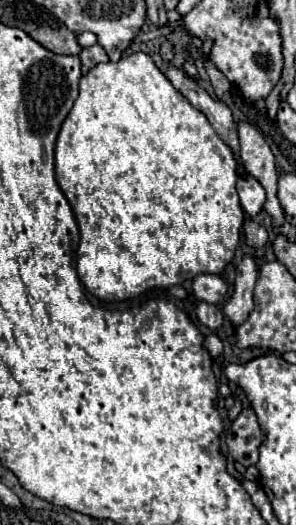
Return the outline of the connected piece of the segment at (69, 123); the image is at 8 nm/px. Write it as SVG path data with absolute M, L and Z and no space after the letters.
M132 53L120 61L106 61L94 65L86 75L80 77L80 93L64 119L58 139L56 139L56 181L72 205L80 227L80 245L76 251L76 271L82 285L102 301L120 301L126 297L138 297L154 287L172 287L182 285L186 279L194 279L200 273L220 273L240 243L240 227L244 221L244 211L238 201L236 181L238 181L238 165L230 147L216 135L210 121L194 109L186 97L174 89L174 85L164 77L164 73L154 65L148 53Z

